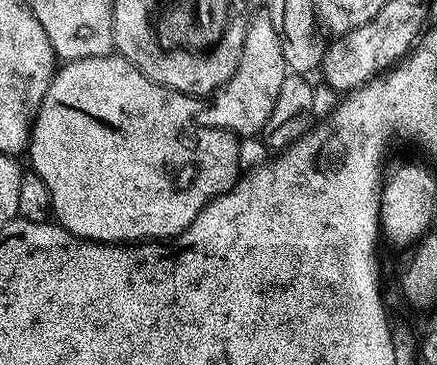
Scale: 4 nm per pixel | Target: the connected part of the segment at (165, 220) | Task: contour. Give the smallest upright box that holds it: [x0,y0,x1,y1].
[27,55,242,243]

